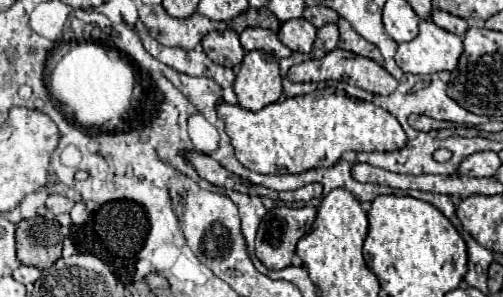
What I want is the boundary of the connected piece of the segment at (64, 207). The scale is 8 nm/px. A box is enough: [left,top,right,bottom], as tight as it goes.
[46,194,74,214]

